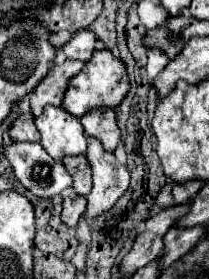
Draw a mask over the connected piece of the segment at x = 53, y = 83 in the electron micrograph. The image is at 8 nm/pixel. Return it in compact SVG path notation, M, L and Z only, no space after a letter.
M65 59L61 63L57 63L45 77L43 81L29 93L29 101L31 101L31 113L35 117L39 117L43 113L43 107L47 103L51 105L61 105L63 97L65 97L65 89L69 87L69 81L85 67L83 61L73 61L73 59Z

